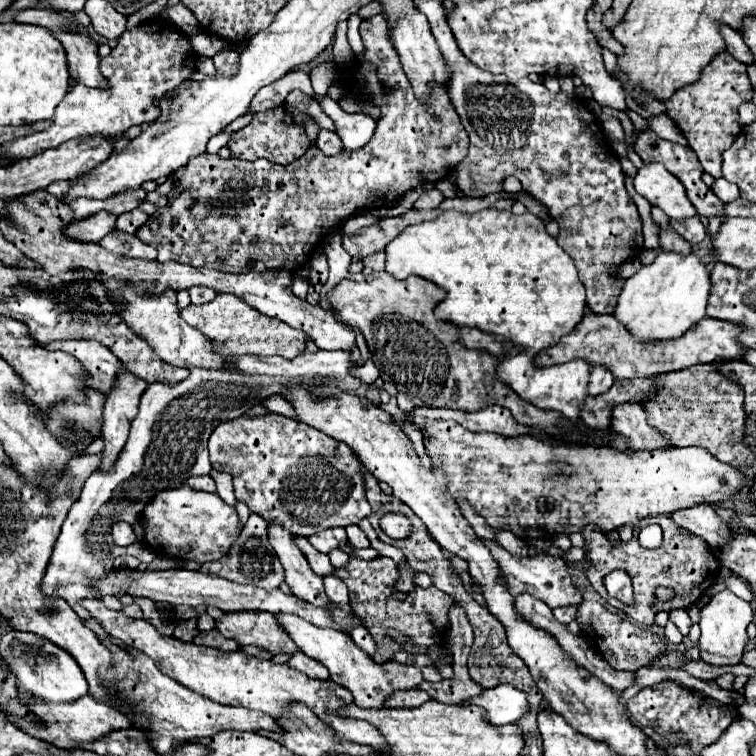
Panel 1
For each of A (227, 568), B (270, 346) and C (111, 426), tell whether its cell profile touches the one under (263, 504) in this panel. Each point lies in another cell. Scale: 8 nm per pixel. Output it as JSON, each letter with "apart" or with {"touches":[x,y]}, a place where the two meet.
{"A":{"touches":[260,516]},"B":"apart","C":"apart"}

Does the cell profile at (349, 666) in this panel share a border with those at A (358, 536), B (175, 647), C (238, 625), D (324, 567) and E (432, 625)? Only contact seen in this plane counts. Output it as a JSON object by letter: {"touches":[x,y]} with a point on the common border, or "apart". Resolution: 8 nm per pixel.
{"A":"apart","B":{"touches":[342,687]},"C":{"touches":[285,632]},"D":"apart","E":{"touches":[381,662]}}

